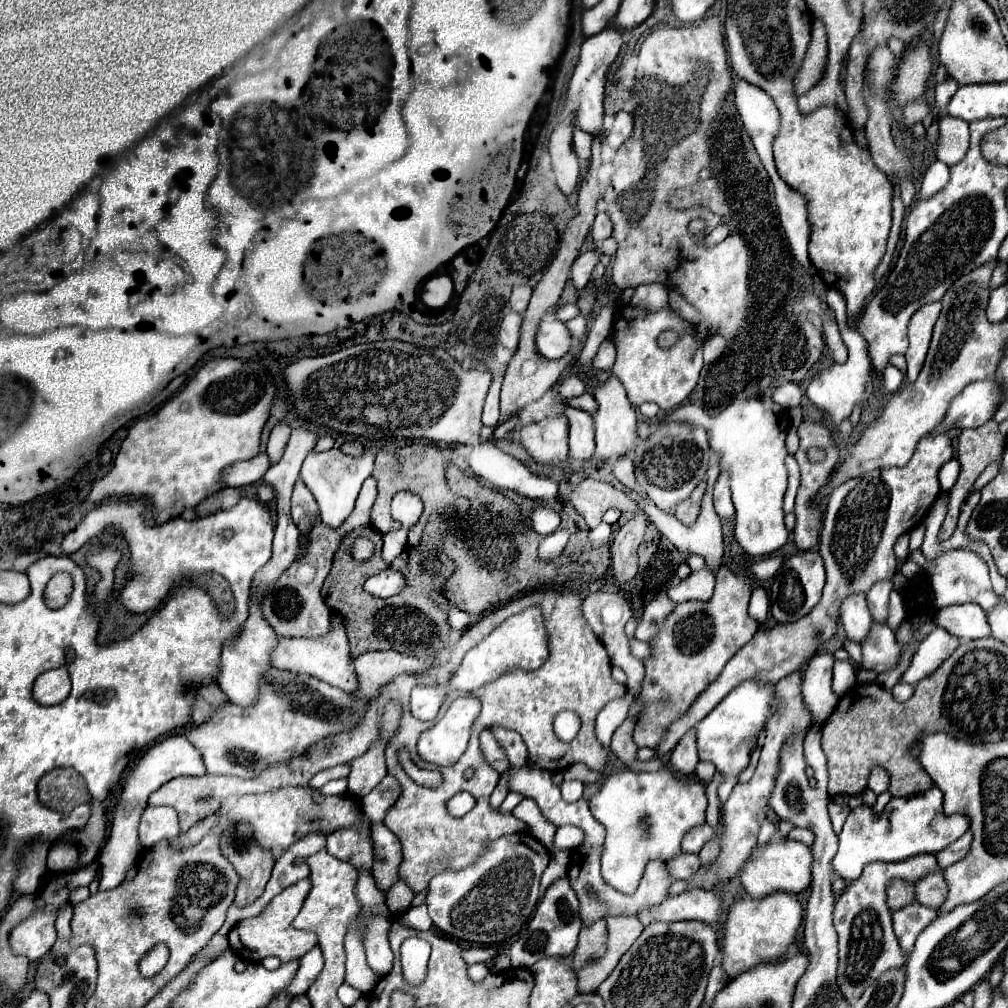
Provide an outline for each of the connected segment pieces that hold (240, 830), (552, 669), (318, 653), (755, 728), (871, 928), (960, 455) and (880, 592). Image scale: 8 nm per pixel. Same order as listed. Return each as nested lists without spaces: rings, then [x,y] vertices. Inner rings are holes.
[[[238,822],[238,824],[224,830],[224,834],[220,836],[220,852],[224,852],[224,858],[228,858],[228,862],[232,862],[236,874],[240,876],[240,884],[236,888],[236,900],[234,902],[238,906],[246,906],[246,904],[254,902],[264,892],[264,886],[266,886],[270,872],[272,872],[272,866],[276,862],[276,858],[272,858],[272,852],[264,850],[254,840],[252,826],[248,826],[246,822]]]
[[[550,588],[512,598],[512,602],[484,614],[482,620],[470,626],[466,632],[484,632],[484,636],[488,636],[508,616],[534,604],[542,606],[544,616],[551,618],[548,662],[538,670],[512,672],[508,676],[508,690],[502,690],[502,716],[498,718],[498,712],[494,712],[496,718],[492,726],[502,726],[518,732],[528,746],[530,763],[535,763],[538,759],[538,768],[564,770],[570,764],[584,762],[592,770],[602,770],[602,766],[606,764],[608,750],[596,742],[594,720],[596,714],[610,700],[620,698],[626,688],[614,682],[610,676],[608,654],[582,614],[582,592],[572,588],[560,588],[560,590]],[[562,710],[576,712],[582,720],[580,734],[572,742],[558,740],[552,730],[552,718]],[[560,758],[564,758],[564,762],[558,762]]]
[[[332,614],[330,632],[320,638],[278,638],[276,650],[272,650],[272,666],[298,674],[310,674],[322,682],[328,682],[330,686],[352,692],[358,690],[358,680],[348,652],[348,638],[346,630],[342,628],[342,618],[338,614]]]
[[[742,682],[740,690],[732,690],[702,722],[696,726],[698,734],[698,754],[700,760],[712,762],[718,772],[724,774],[724,780],[718,788],[718,800],[724,804],[736,784],[736,776],[748,766],[750,754],[756,748],[756,734],[766,724],[770,716],[770,706],[774,698],[774,686],[760,686],[758,682]]]
[[[918,854],[904,862],[872,862],[864,868],[862,876],[854,880],[840,894],[834,906],[834,928],[838,932],[838,986],[848,1002],[856,1002],[862,990],[878,980],[878,976],[890,968],[902,966],[906,962],[904,952],[892,932],[890,908],[886,906],[886,886],[892,878],[904,878],[916,882],[922,876],[938,872],[940,866],[934,854]]]
[[[988,420],[986,424],[982,424],[980,428],[972,428],[972,430],[962,430],[960,438],[958,438],[958,450],[956,450],[956,458],[960,462],[960,476],[954,484],[954,488],[948,492],[948,512],[946,512],[946,518],[944,518],[944,524],[940,528],[940,534],[938,534],[938,540],[944,542],[952,536],[952,532],[956,530],[956,520],[958,520],[958,514],[960,514],[960,506],[968,494],[968,490],[972,488],[974,480],[994,462],[1000,462],[1002,458],[1002,452],[1004,452],[1004,444],[1006,444],[1006,438],[998,432],[998,424],[994,420]]]
[[[886,580],[886,582],[876,582],[876,586],[872,586],[872,590],[866,594],[868,610],[870,610],[872,618],[876,618],[876,622],[886,622],[890,590],[892,590],[892,582]]]

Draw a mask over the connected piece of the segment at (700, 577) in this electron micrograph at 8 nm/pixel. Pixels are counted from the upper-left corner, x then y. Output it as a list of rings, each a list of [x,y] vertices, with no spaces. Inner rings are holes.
[[[704,566],[698,572],[692,572],[688,578],[678,582],[668,590],[668,598],[672,602],[684,602],[684,600],[708,600],[714,590],[714,572],[710,572],[708,566]]]

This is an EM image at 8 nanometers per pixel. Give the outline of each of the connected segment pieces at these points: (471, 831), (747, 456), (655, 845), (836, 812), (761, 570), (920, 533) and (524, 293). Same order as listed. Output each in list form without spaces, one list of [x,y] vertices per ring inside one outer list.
[[[390,742],[390,746],[386,748],[388,764],[392,766],[390,772],[400,784],[400,798],[386,812],[384,824],[400,838],[402,862],[398,866],[398,878],[406,882],[414,894],[420,894],[428,888],[430,878],[436,872],[440,872],[440,864],[452,864],[454,868],[464,868],[480,854],[480,850],[484,848],[484,842],[496,840],[506,834],[524,832],[527,828],[518,818],[510,814],[502,814],[498,808],[490,804],[492,790],[472,790],[472,796],[476,798],[476,806],[462,818],[448,816],[446,800],[454,796],[456,790],[444,784],[432,790],[412,782],[398,760],[398,752],[402,748],[404,748],[404,742]]]
[[[742,398],[724,408],[718,416],[704,420],[710,432],[710,448],[720,454],[720,468],[730,478],[732,502],[736,508],[734,536],[750,556],[768,556],[778,550],[788,530],[784,526],[782,498],[786,492],[786,434],[788,410],[770,398]]]
[[[662,768],[658,772],[640,772],[634,774],[630,770],[612,770],[606,774],[598,790],[592,794],[590,810],[598,818],[600,824],[606,828],[606,842],[602,852],[602,878],[616,890],[624,894],[632,894],[638,888],[638,882],[642,878],[644,866],[648,860],[668,860],[680,854],[680,840],[682,836],[698,824],[706,822],[706,782],[694,780],[694,778],[678,778],[672,770]]]
[[[830,802],[828,804],[828,812],[830,812],[830,820],[832,820],[832,826],[834,826],[834,832],[838,834],[842,830],[842,824],[850,812],[850,806],[844,804],[844,806],[838,806],[836,802]]]
[[[766,558],[762,562],[756,562],[752,570],[758,580],[770,580],[776,574],[776,570],[780,568],[780,564],[782,564],[782,558]]]
[[[920,524],[920,526],[916,526],[916,528],[912,528],[910,530],[910,552],[914,552],[914,550],[918,550],[920,548],[920,544],[922,544],[922,540],[924,540],[924,524]]]
[[[514,286],[512,288],[512,296],[510,296],[510,306],[512,310],[516,310],[518,314],[522,314],[530,302],[532,296],[532,286]]]

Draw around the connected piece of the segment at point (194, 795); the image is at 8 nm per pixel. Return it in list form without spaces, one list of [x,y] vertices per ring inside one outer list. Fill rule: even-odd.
[[[186,776],[174,778],[156,790],[148,800],[152,806],[172,806],[180,818],[180,832],[188,832],[192,822],[200,816],[200,794],[214,794],[220,798],[222,794],[238,794],[238,780],[224,776]],[[222,790],[222,792],[220,792]]]

